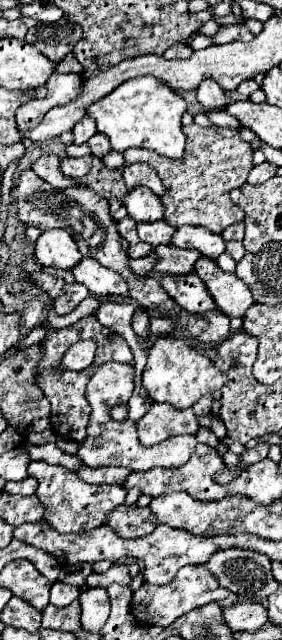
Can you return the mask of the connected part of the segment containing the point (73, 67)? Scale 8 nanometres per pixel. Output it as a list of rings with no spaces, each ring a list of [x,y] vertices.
[[[69,53],[63,61],[57,63],[57,73],[81,73],[81,63]]]

